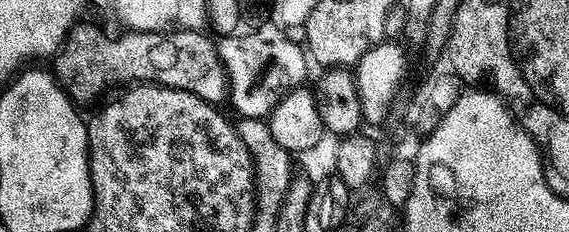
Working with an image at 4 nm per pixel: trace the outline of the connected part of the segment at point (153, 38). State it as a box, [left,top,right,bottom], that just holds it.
[51,26,229,108]

